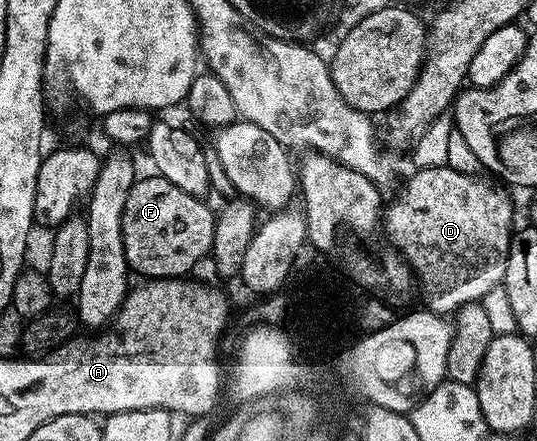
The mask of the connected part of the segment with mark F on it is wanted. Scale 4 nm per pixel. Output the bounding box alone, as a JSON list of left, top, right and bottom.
[122,176,215,280]

